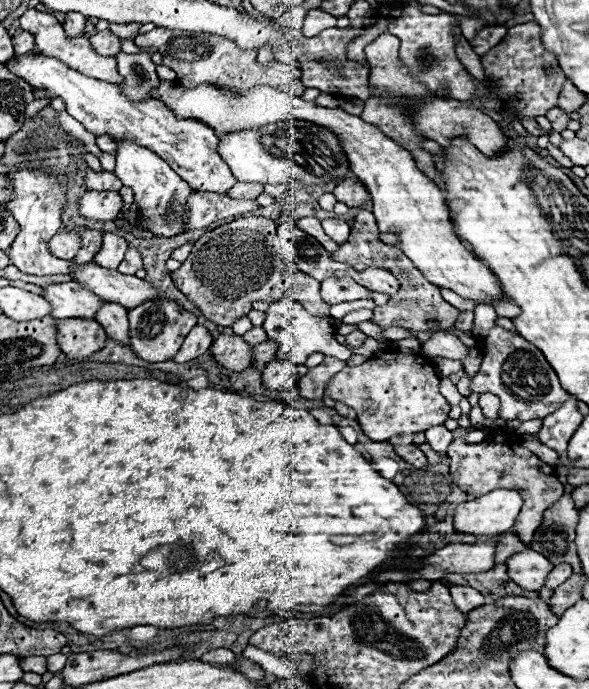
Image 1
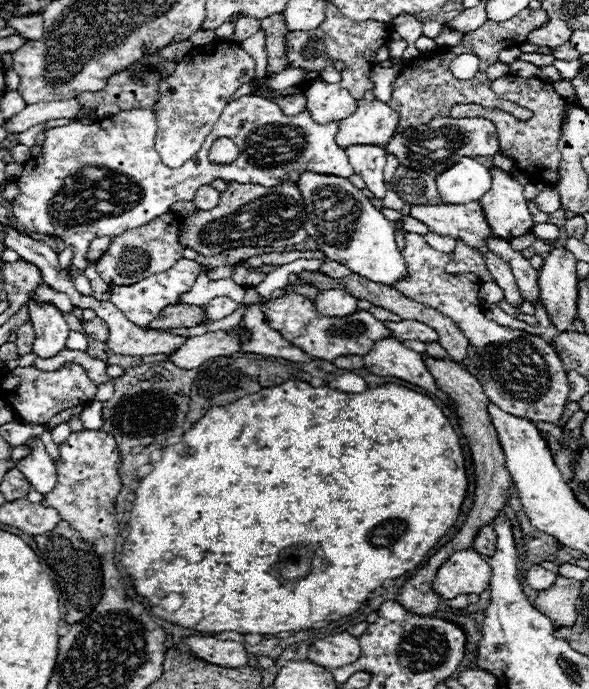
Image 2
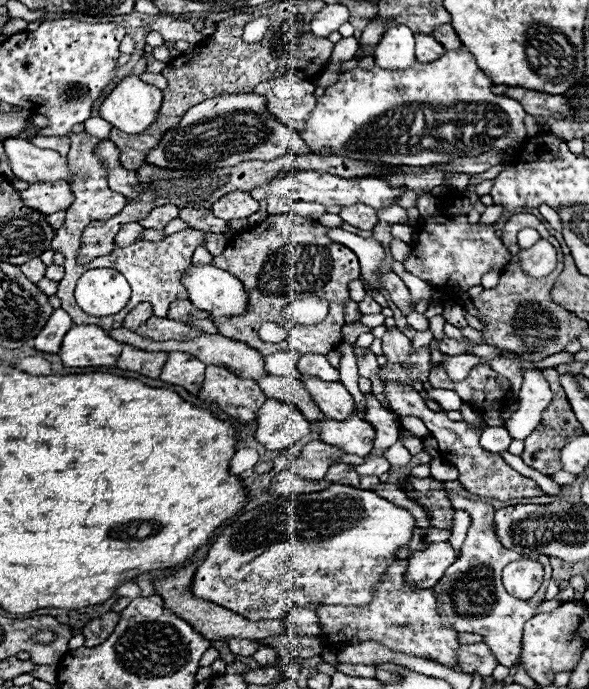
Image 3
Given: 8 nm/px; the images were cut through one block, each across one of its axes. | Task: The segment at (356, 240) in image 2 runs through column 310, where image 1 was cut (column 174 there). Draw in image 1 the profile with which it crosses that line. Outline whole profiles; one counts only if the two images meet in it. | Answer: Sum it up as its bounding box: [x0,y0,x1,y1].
[114,142,194,238]

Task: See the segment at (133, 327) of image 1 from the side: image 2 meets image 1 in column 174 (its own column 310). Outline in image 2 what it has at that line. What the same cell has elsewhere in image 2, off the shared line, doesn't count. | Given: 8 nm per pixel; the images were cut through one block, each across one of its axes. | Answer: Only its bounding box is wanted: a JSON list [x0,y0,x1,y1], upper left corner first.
[264,294,393,360]

